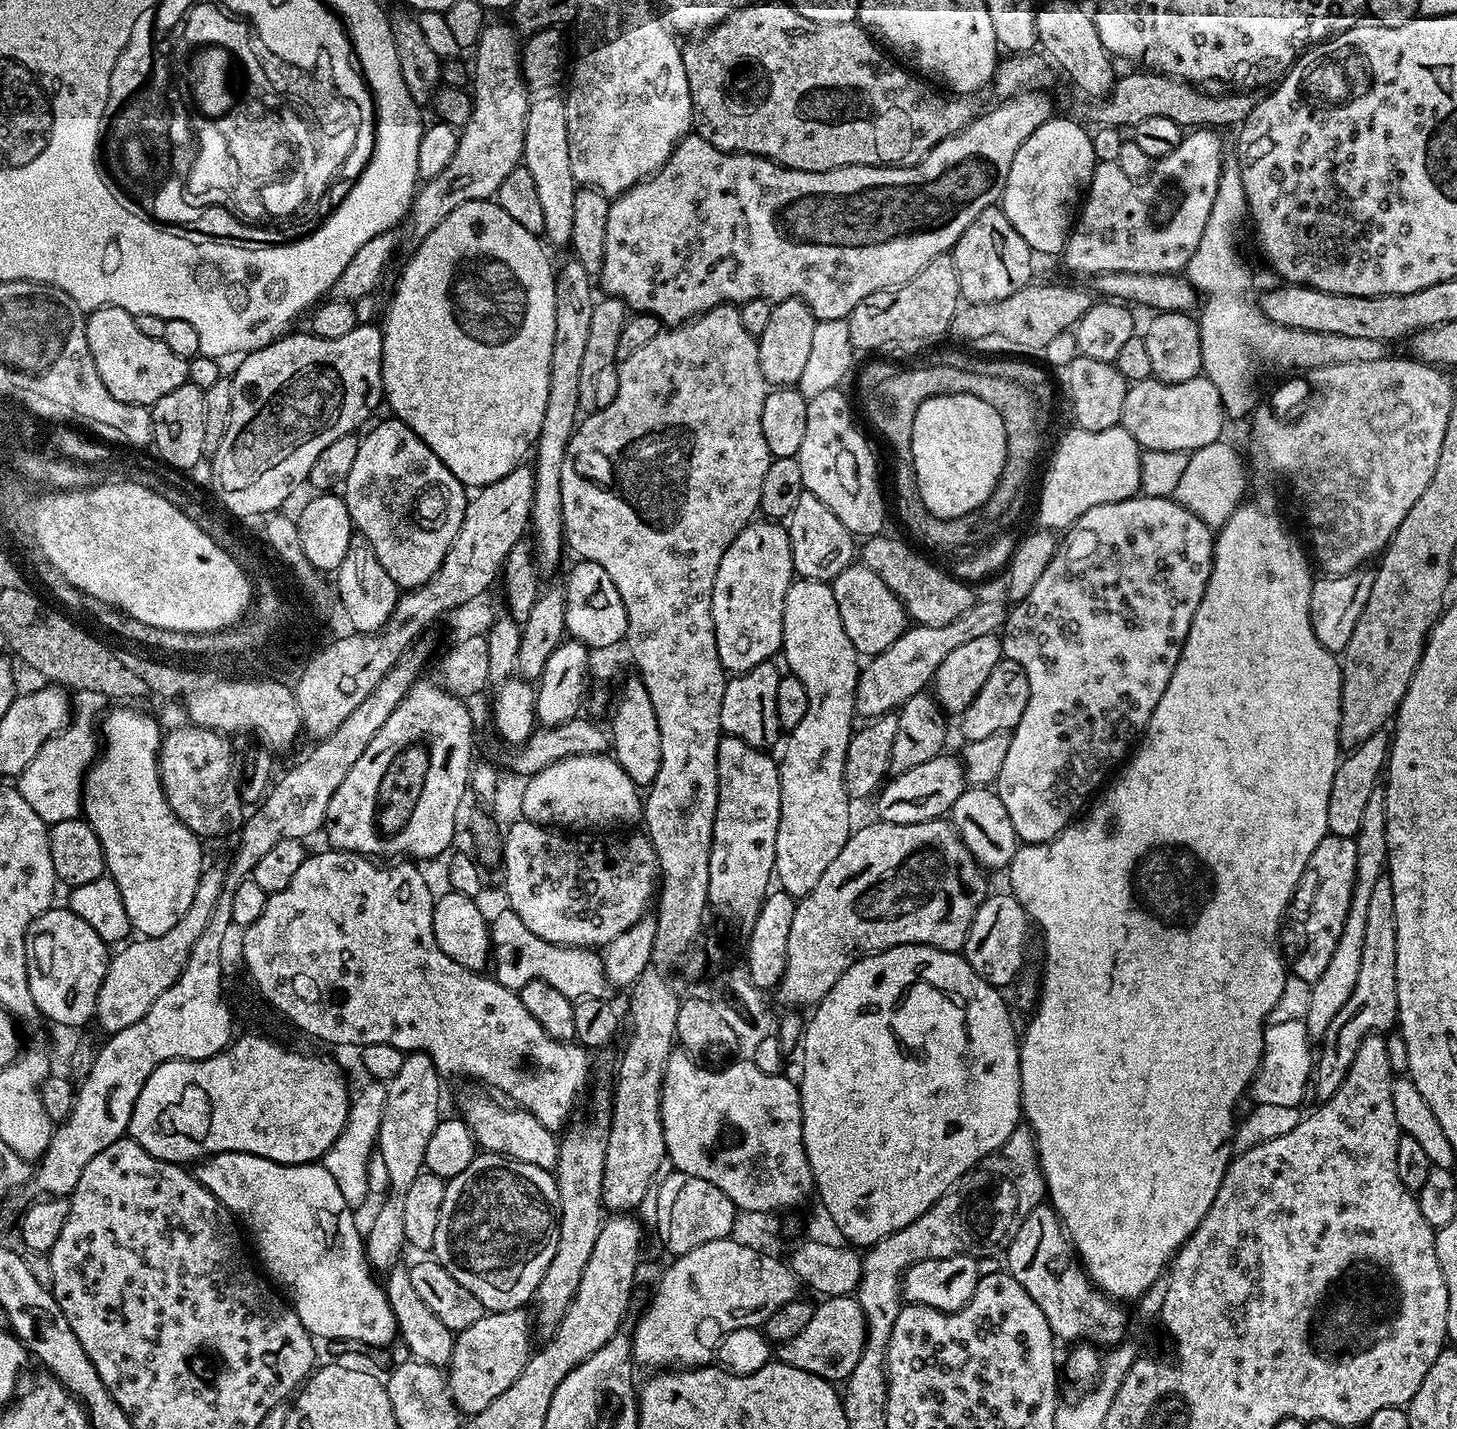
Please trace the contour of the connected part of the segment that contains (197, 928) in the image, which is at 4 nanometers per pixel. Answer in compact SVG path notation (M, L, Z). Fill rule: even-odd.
M208 866L201 871L198 890L194 890L194 902L190 902L190 910L186 910L186 914L182 914L182 918L178 918L178 922L174 922L166 934L133 939L111 953L108 969L98 990L94 1017L95 1023L105 1033L111 1034L126 1030L126 1026L134 1026L134 1022L138 1022L138 1018L142 1018L142 1014L146 1014L156 999L179 978L180 971L190 958L190 950L194 950L194 942L198 942L202 930L206 930L206 922L210 922L210 914L222 894L224 873L223 867Z

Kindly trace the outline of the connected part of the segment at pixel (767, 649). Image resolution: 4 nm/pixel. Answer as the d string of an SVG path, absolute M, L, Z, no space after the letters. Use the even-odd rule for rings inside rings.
M757 519L730 542L726 554L722 554L712 591L714 638L725 673L745 672L781 651L783 602L793 581L790 538L783 523Z

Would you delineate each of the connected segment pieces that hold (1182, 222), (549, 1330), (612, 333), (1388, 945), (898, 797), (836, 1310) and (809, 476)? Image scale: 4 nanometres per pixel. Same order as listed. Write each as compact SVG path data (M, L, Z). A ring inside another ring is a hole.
M1210 128L1189 131L1170 154L1153 163L1151 172L1139 182L1129 178L1116 163L1097 163L1074 227L1064 244L1062 261L1065 266L1072 272L1081 272L1085 278L1103 272L1162 274L1187 269L1190 254L1198 248L1198 238L1202 238L1202 230L1206 228L1206 218L1210 216L1210 206L1214 204L1214 194L1218 190L1220 167L1226 155L1220 136L1219 131Z
M598 1089L596 1108L600 1113L593 1118L592 1124L576 1124L572 1129L569 1127L563 1133L565 1136L561 1135L558 1140L560 1153L554 1169L560 1203L558 1250L554 1250L554 1258L550 1258L550 1266L546 1266L546 1274L542 1274L542 1282L538 1282L534 1297L534 1328L539 1335L541 1332L541 1337L544 1338L552 1336L562 1322L574 1298L574 1290L578 1290L578 1282L582 1282L582 1270L586 1270L586 1262L590 1262L594 1242L598 1242L600 1226L606 1219L602 1198L602 1174L606 1170L606 1142L610 1123L608 1111L611 1107L612 1097L609 1089Z
M604 296L596 300L578 381L578 402L581 413L591 414L602 411L606 406L610 406L610 402L614 402L614 394L618 394L620 339L624 336L624 323L627 322L628 316L630 317L629 308L618 298Z
M1388 875L1378 878L1378 883L1374 885L1374 891L1370 894L1369 908L1366 913L1366 935L1362 942L1362 962L1359 963L1358 980L1354 985L1354 990L1350 993L1350 998L1346 1000L1346 1004L1342 1006L1338 1014L1335 1014L1330 1026L1326 1028L1326 1032L1322 1039L1319 1041L1320 1052L1318 1048L1318 1055L1314 1060L1314 1087L1315 1099L1323 1102L1331 1098L1332 1095L1338 1090L1338 1086L1342 1086L1342 1082L1346 1078L1346 1074L1350 1070L1350 1062L1354 1062L1354 1054L1358 1054L1358 1046L1362 1046L1362 1042L1368 1036L1373 1034L1384 1034L1389 1031L1388 1027L1397 1023L1398 1017L1396 1014L1396 947L1398 946L1398 934L1396 933L1396 919L1394 918L1394 886L1390 882Z
M948 755L935 756L930 762L922 762L922 766L914 766L914 770L892 776L875 797L876 812L880 815L877 817L886 824L913 824L947 817L966 787L964 765L955 755Z
M855 1295L830 1296L816 1304L814 1318L794 1338L779 1345L779 1363L789 1364L795 1368L806 1370L810 1374L818 1374L818 1378L833 1382L843 1382L858 1366L858 1358L862 1358L864 1343L868 1337L866 1318L862 1314L862 1306Z
M840 388L826 390L808 401L806 435L800 447L800 469L805 492L814 494L818 502L826 502L838 517L838 522L850 530L853 537L879 536L884 528L884 496L876 477L876 456L860 433L852 408Z

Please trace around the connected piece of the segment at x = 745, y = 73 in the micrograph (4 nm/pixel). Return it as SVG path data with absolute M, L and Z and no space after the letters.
M749 2L745 8L737 8L721 24L708 29L699 38L689 40L692 41L688 45L685 43L682 51L686 66L686 82L690 82L694 132L695 135L706 138L706 142L710 142L710 146L723 152L745 152L751 156L761 156L767 160L773 160L776 164L790 170L806 170L807 172L829 172L835 168L845 168L846 166L908 168L912 164L918 163L926 154L930 154L930 150L934 150L934 146L938 146L938 142L961 132L974 118L971 99L945 94L933 87L931 83L925 82L919 75L913 74L907 67L901 66L891 55L883 56L880 53L881 45L873 39L868 29L859 23L826 26L822 22L810 22L810 18L802 18L802 14L798 14L798 10L788 2L784 2L784 4Z

